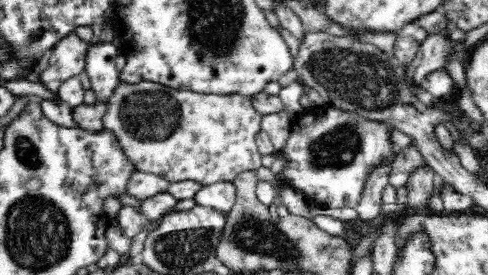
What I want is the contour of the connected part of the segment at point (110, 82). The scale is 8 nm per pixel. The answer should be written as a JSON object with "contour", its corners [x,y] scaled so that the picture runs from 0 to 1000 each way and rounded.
{"contour":[[[232,156],[186,160],[178,196],[174,258],[186,287],[186,327],[195,335],[195,375],[221,375],[246,305],[246,265],[238,255],[238,211],[244,178]]]}

